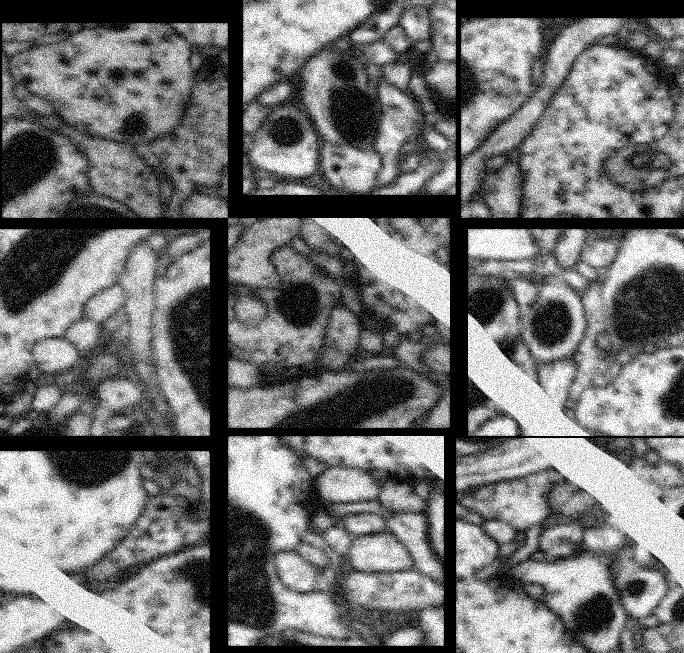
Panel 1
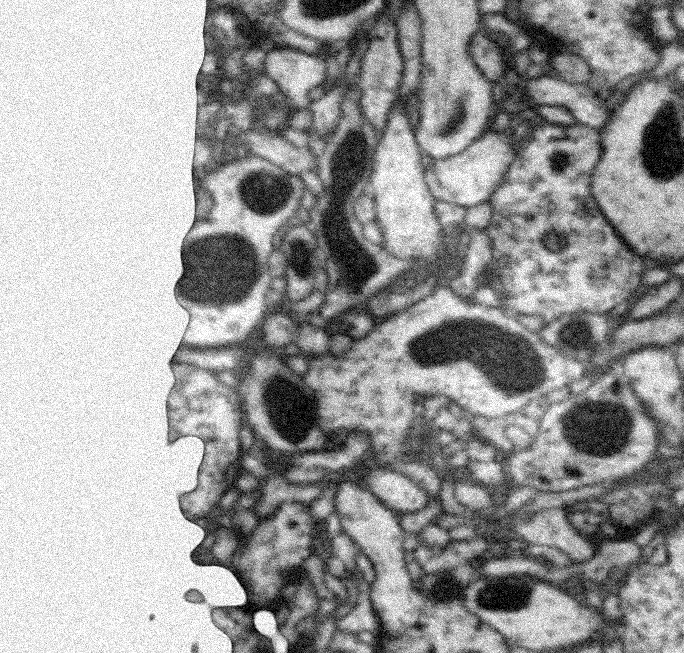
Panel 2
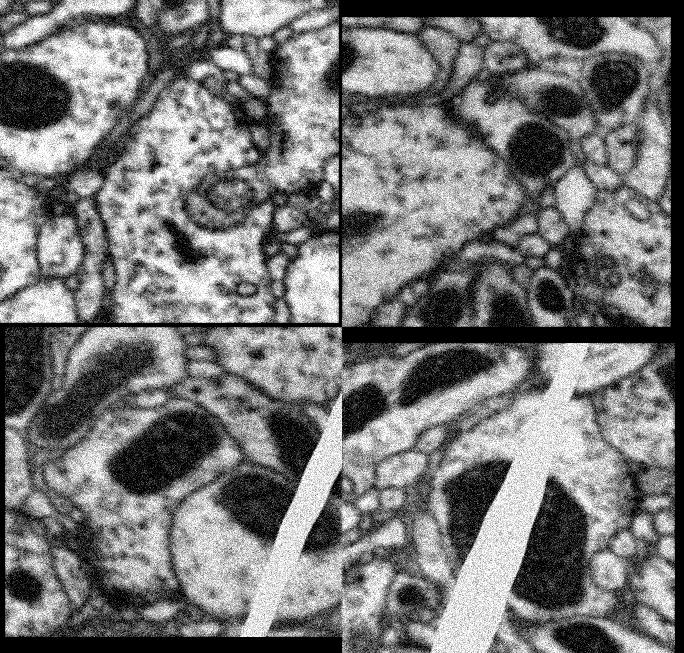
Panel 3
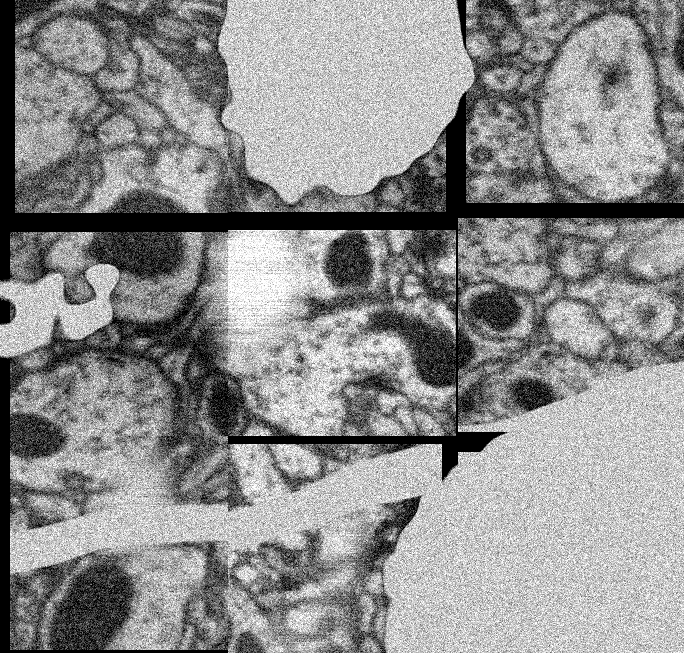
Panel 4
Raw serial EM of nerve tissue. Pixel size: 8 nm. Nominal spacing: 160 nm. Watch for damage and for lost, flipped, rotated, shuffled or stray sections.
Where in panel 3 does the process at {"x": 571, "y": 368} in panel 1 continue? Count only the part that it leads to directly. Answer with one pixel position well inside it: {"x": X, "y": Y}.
{"x": 12, "y": 477}

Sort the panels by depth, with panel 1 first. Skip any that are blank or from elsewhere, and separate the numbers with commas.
1, 3, 2, 4

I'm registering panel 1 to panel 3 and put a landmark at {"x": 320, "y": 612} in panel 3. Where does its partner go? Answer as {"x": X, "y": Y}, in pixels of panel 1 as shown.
{"x": 114, "y": 531}

